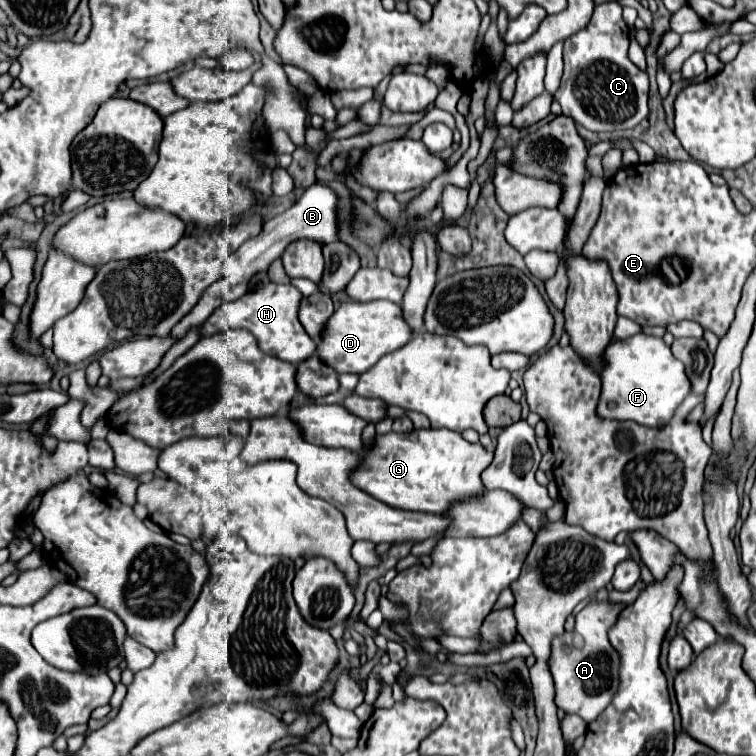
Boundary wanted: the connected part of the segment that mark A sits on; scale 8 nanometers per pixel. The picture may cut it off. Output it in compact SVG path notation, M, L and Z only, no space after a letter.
M591 602L577 614L573 632L553 638L549 668L555 680L555 704L565 714L577 714L585 722L591 722L611 702L619 686L619 656L609 644L607 630L615 624L621 608L623 606L611 606L609 602Z

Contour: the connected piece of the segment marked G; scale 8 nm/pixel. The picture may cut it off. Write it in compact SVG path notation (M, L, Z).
M413 430L411 434L389 432L377 436L373 450L365 454L365 462L353 472L355 486L377 500L415 512L445 514L453 504L479 498L485 492L481 472L493 462L493 450L467 442L455 430Z

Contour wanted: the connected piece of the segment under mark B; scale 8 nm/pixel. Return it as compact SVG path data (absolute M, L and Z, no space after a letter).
M319 180L315 184L311 184L303 196L289 208L285 210L283 214L267 220L263 224L263 230L247 240L243 246L239 246L225 262L223 262L223 278L229 280L231 286L237 286L241 282L249 282L257 272L263 272L269 268L269 264L281 256L281 252L285 250L285 246L293 240L299 240L299 238L309 238L309 240L315 240L315 242L335 242L339 240L339 220L337 220L337 204L339 204L339 194L321 184Z

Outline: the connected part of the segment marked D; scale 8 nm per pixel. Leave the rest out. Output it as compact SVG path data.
M387 300L373 302L343 302L335 314L329 318L323 338L317 344L317 352L321 360L333 366L337 372L355 372L363 374L371 370L381 356L403 348L413 338L411 326L403 318L401 304Z

